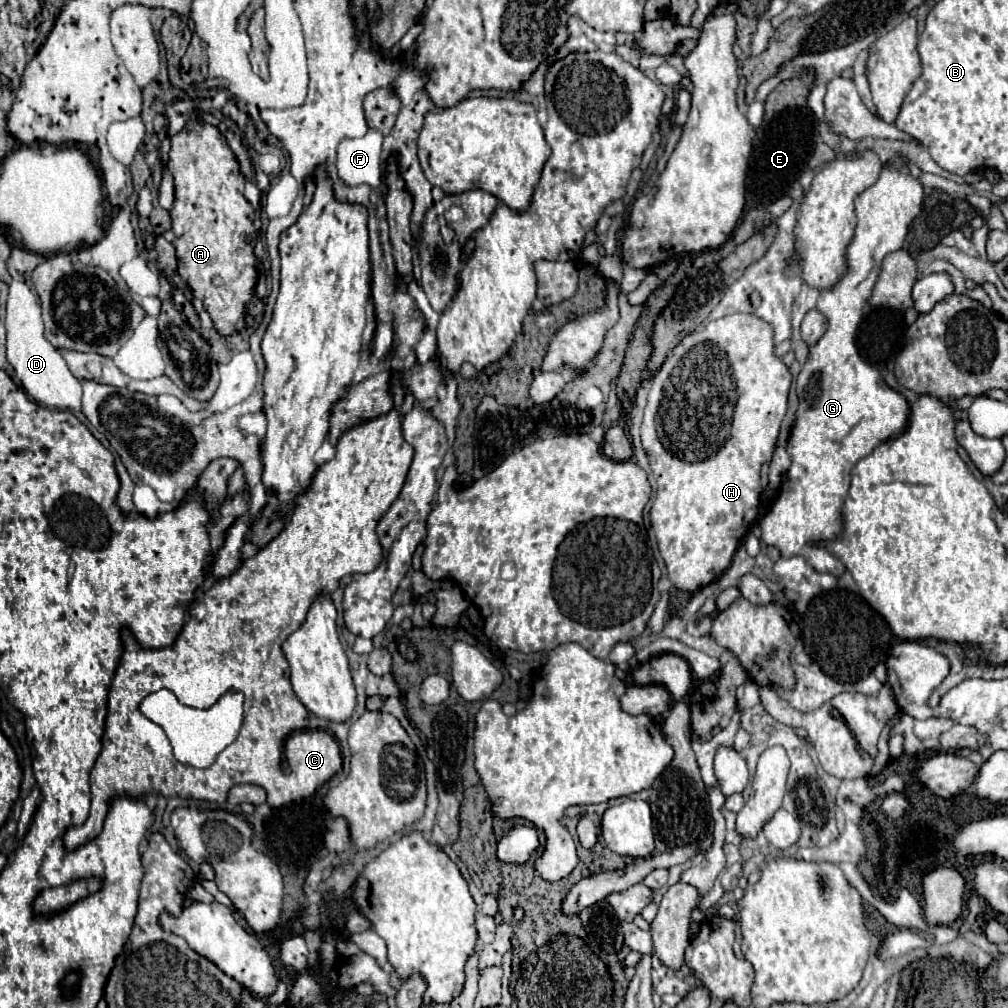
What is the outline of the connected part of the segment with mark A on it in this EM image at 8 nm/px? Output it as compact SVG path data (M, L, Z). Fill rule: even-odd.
M192 117L184 129L176 135L170 137L172 149L170 149L170 161L168 161L168 171L172 171L174 177L174 205L170 211L172 217L172 231L174 231L174 241L172 245L176 247L176 257L178 257L178 273L186 281L188 289L192 291L192 297L202 299L206 311L210 313L218 333L230 335L234 329L240 329L244 325L244 317L252 305L254 299L254 285L256 285L256 257L254 257L254 243L258 239L252 217L254 209L252 205L244 199L244 175L238 169L238 161L232 155L224 135L204 123L198 117ZM220 277L222 283L214 285L212 279Z

